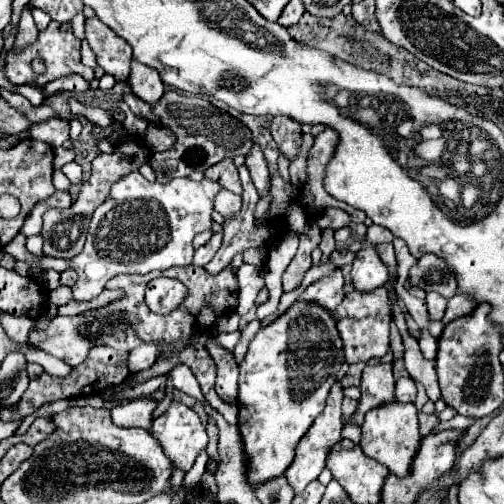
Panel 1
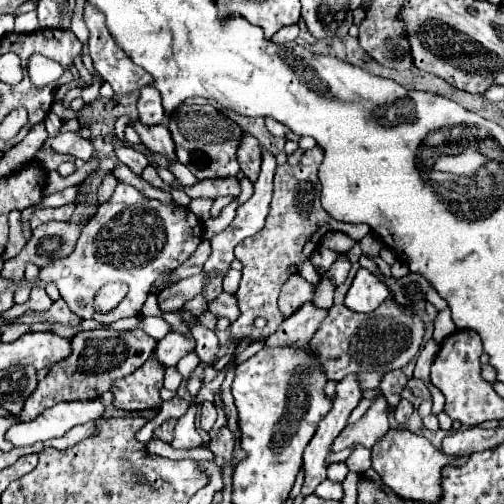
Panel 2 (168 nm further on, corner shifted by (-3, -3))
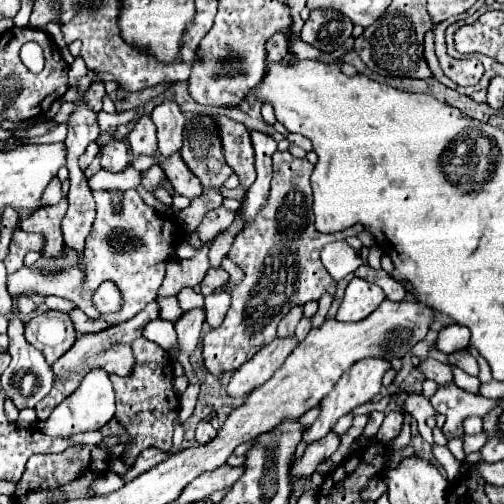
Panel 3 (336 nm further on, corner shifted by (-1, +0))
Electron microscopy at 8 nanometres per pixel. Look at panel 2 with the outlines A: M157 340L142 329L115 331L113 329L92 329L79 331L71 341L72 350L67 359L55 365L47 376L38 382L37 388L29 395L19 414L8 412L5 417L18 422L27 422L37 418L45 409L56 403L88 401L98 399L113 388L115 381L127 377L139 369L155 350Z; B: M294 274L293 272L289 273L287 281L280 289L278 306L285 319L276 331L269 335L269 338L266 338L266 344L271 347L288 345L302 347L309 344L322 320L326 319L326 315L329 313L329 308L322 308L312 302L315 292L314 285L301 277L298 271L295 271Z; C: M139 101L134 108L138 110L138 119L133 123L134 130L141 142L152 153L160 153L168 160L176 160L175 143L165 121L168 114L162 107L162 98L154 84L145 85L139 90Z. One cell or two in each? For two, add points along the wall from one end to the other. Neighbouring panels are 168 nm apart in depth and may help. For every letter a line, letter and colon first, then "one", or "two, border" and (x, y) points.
A: one
B: two, border (311, 301), (303, 302), (285, 318)
C: two, border (138, 119), (146, 125), (164, 124)

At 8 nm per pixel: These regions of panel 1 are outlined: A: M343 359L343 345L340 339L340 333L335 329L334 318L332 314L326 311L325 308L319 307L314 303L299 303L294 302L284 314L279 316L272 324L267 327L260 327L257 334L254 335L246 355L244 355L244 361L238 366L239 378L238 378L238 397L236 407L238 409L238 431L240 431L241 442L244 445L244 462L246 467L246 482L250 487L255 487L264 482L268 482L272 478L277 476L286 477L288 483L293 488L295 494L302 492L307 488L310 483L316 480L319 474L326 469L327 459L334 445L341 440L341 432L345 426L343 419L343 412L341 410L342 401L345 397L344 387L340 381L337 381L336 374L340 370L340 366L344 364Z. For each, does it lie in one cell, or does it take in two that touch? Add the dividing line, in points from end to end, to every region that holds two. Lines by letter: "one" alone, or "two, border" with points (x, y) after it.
A: two, border (337, 381), (329, 389), (323, 409), (297, 442), (293, 460), (283, 474)

